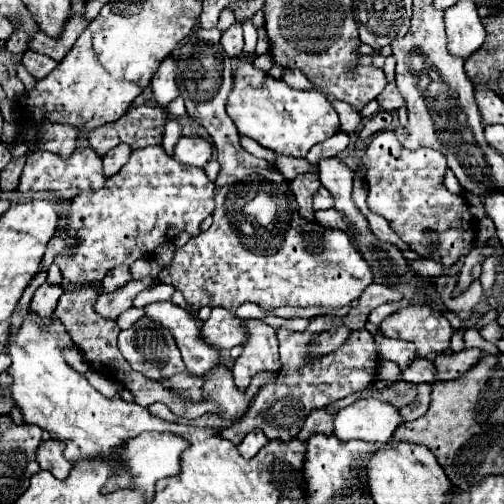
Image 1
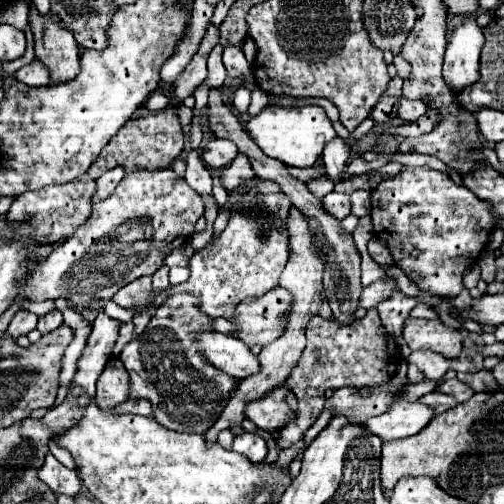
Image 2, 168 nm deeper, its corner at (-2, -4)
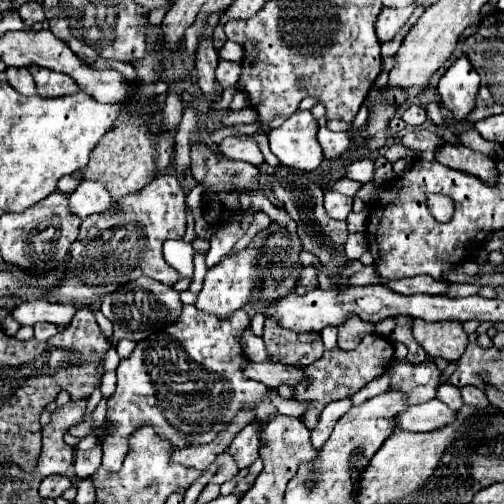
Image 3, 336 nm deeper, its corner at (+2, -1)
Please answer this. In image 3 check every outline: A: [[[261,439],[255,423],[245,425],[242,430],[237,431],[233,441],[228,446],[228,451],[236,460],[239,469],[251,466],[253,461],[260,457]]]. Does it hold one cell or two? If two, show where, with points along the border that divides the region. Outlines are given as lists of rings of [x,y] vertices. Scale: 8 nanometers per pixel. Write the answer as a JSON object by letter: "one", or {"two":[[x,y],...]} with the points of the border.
{"A":"one"}

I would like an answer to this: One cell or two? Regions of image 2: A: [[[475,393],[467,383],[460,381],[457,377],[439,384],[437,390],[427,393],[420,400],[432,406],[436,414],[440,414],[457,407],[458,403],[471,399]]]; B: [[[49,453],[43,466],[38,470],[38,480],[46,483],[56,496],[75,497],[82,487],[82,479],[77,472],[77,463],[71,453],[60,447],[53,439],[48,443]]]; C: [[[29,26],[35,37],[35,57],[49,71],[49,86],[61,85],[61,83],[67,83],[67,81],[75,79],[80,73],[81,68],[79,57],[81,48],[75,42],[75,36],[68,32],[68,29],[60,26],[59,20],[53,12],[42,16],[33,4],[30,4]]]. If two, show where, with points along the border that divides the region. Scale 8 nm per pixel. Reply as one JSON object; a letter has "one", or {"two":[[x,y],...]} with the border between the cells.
{"A":{"two":[[437,390],[450,394],[458,402]]},"B":{"two":[[49,452],[64,466],[75,470]]},"C":"one"}

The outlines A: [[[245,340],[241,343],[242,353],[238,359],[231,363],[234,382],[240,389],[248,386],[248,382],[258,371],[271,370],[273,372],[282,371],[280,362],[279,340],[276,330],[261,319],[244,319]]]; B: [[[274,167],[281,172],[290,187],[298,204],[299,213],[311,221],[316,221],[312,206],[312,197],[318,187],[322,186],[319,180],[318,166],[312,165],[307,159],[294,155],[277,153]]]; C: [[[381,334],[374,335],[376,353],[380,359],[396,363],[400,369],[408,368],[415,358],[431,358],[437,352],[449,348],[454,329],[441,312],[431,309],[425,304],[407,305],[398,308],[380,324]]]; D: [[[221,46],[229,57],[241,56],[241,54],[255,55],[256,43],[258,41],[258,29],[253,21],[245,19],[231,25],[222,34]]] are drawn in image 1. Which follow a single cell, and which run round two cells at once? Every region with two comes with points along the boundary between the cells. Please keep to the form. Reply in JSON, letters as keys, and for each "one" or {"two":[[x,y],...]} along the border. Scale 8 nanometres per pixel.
{"A":"one","B":{"two":[[317,173],[312,171],[300,172],[290,182]]},"C":{"two":[[381,334],[408,340],[414,346],[418,357]]},"D":{"two":[[241,22],[243,38],[243,53]]}}

